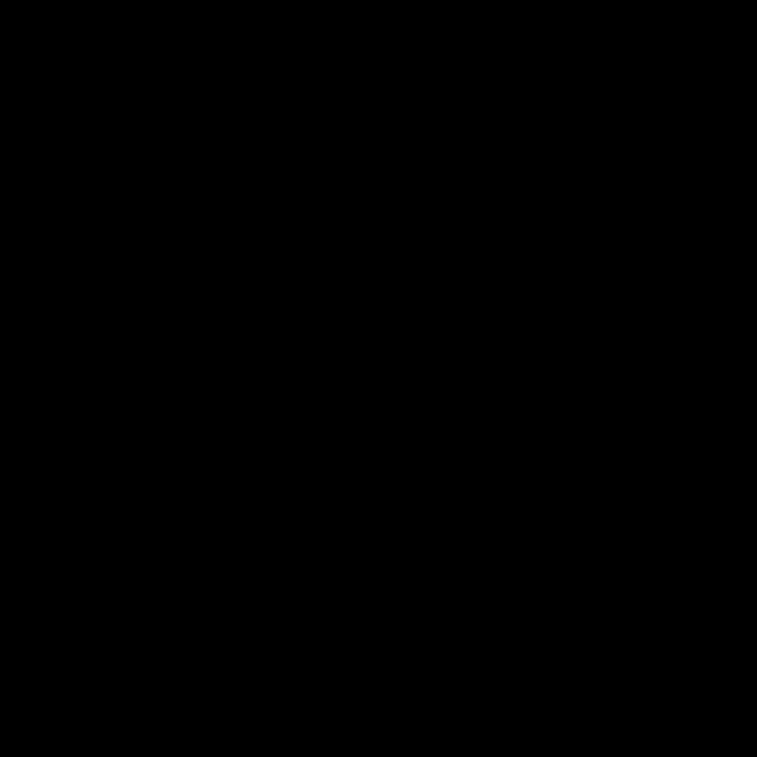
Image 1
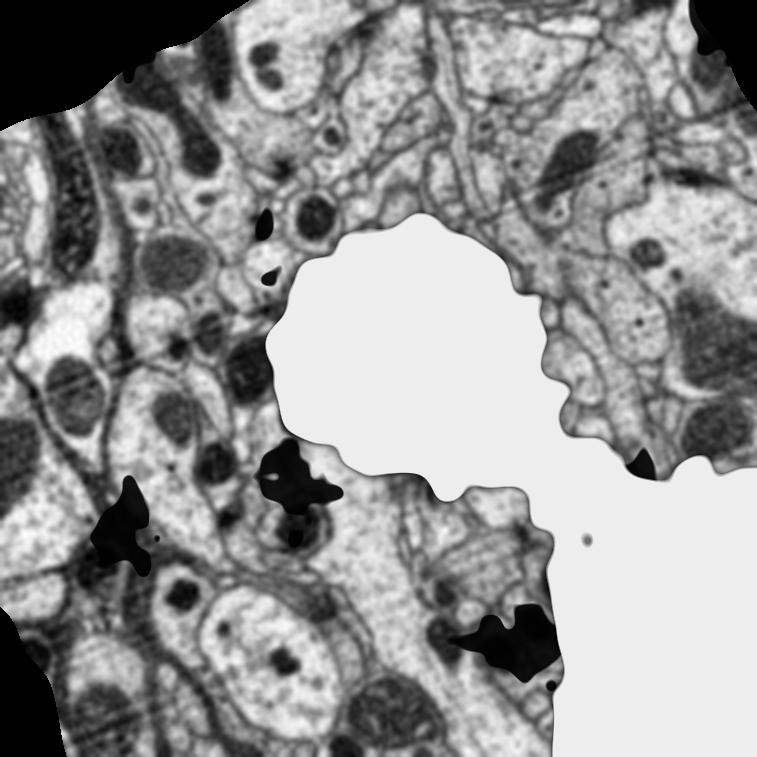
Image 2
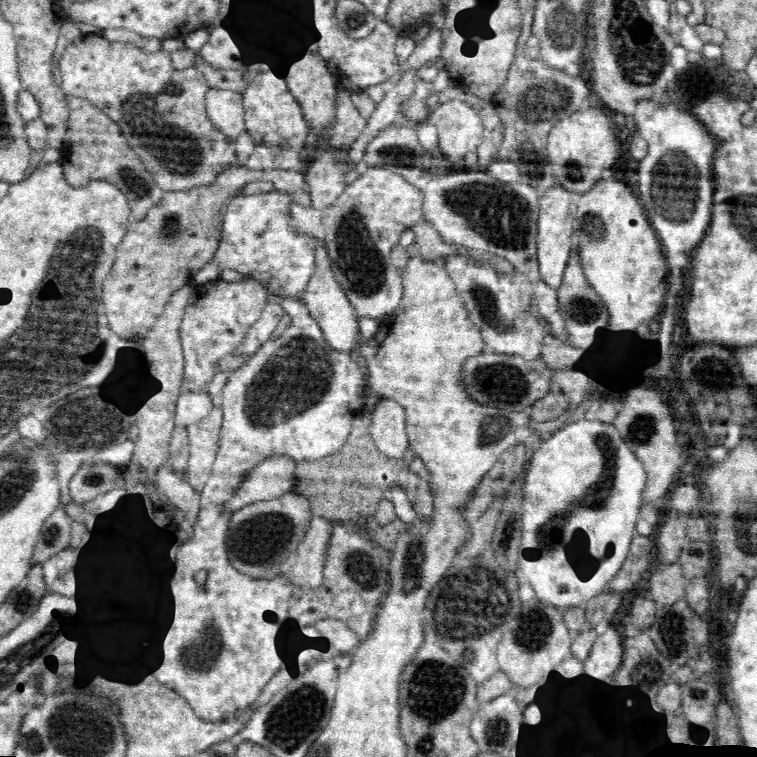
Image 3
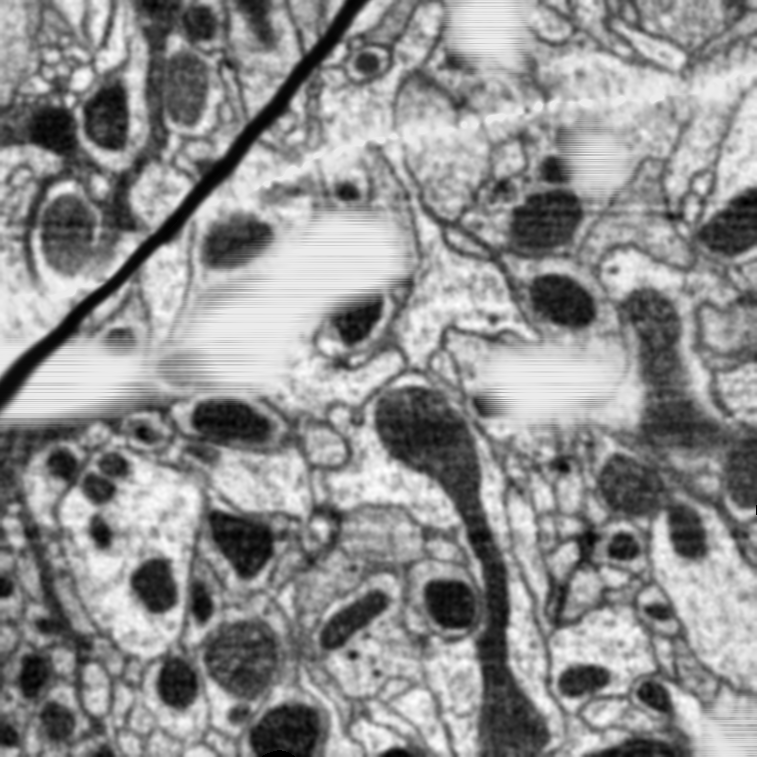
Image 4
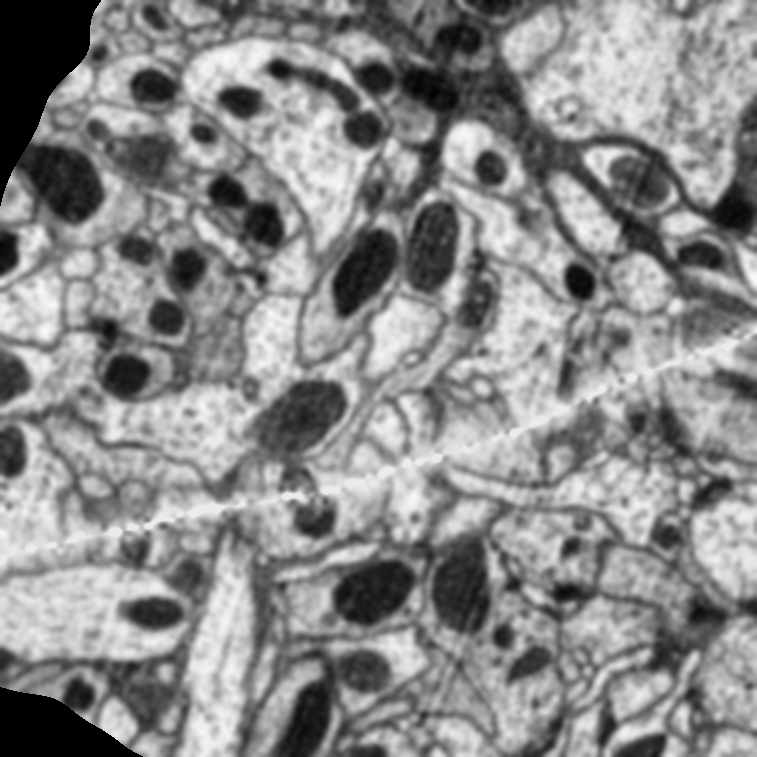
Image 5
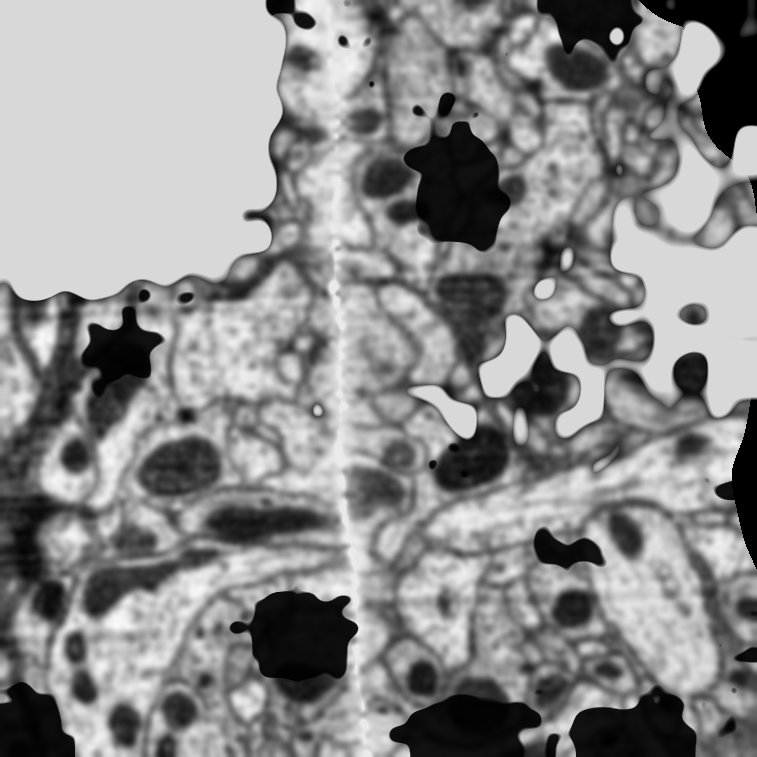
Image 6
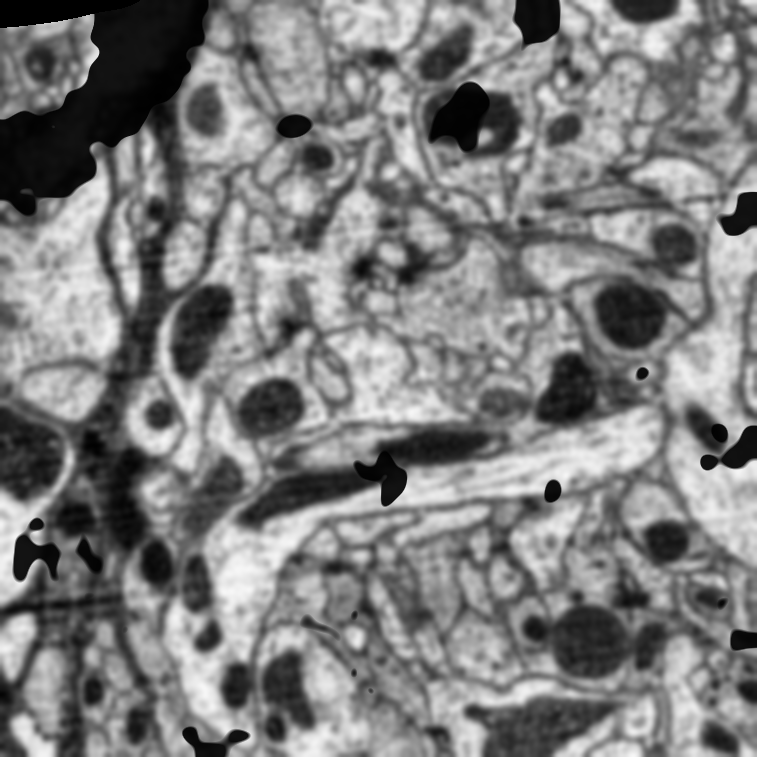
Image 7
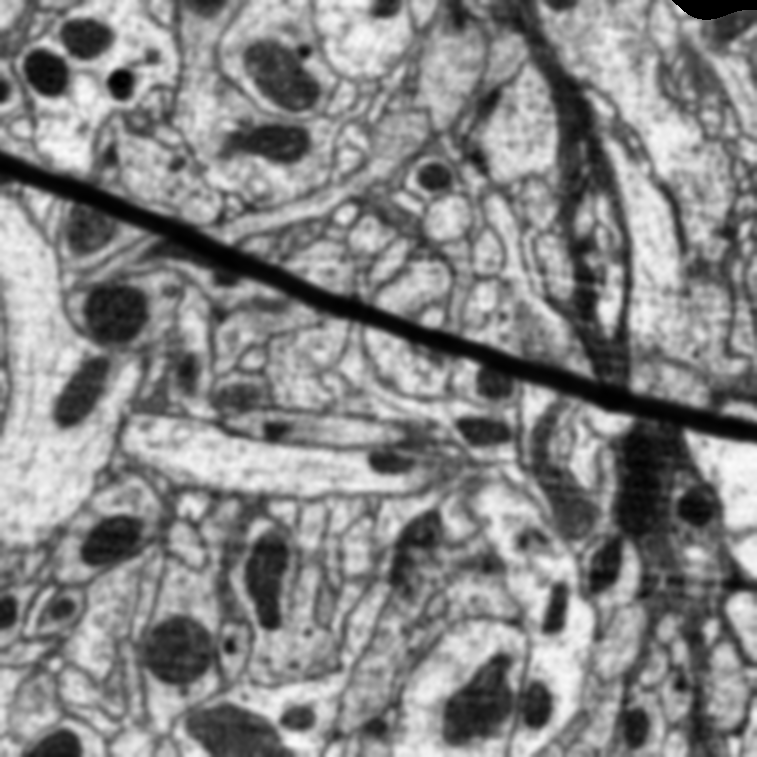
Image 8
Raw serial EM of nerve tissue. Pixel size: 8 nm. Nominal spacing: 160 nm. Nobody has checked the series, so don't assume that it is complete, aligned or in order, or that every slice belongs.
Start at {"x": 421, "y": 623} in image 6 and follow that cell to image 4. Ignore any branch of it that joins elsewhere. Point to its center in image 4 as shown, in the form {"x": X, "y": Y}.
{"x": 413, "y": 449}

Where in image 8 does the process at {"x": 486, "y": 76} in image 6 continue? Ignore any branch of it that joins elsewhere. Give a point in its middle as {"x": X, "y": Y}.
{"x": 270, "y": 49}

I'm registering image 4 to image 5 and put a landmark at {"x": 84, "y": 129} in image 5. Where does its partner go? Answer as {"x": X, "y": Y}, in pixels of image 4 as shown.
{"x": 242, "y": 742}

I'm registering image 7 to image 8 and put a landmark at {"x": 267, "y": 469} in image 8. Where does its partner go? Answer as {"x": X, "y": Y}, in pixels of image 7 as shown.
{"x": 497, "y": 474}

